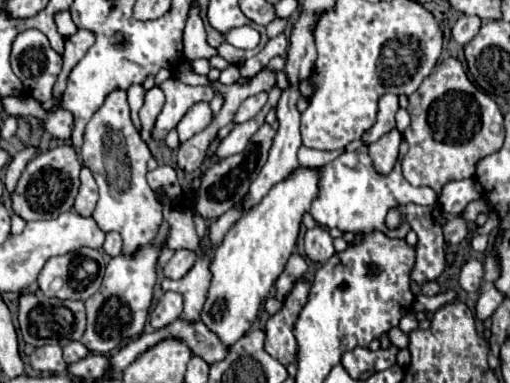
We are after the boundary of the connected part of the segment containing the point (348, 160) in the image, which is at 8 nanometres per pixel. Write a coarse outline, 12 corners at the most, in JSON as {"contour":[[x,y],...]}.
{"contour":[[368,147],[325,165],[311,205],[317,225],[381,231],[401,203],[435,205],[429,187],[413,187],[401,157],[389,175],[375,171]]}

